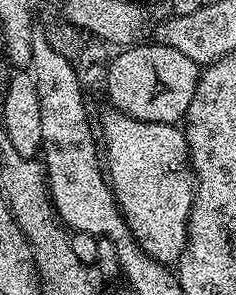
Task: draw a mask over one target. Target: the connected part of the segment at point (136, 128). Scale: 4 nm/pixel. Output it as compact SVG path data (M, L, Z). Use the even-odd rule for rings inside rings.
M107 110L103 116L103 132L101 128L101 148L105 153L105 172L109 177L111 190L115 194L115 200L119 203L120 212L127 220L131 237L139 243L145 254L152 256L159 264L174 265L183 255L187 245L187 219L191 216L191 207L195 205L195 174L191 170L191 156L187 152L187 138L183 135L182 127L174 124L162 124L161 122L141 122L132 116L126 116L123 112Z

